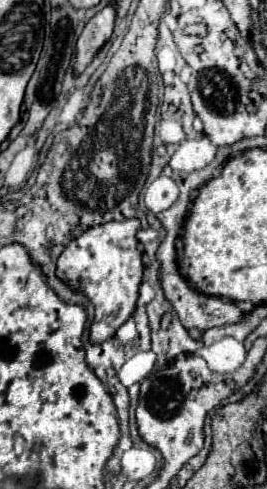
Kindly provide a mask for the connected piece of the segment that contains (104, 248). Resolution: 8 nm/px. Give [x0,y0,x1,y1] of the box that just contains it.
[57,218,145,344]

